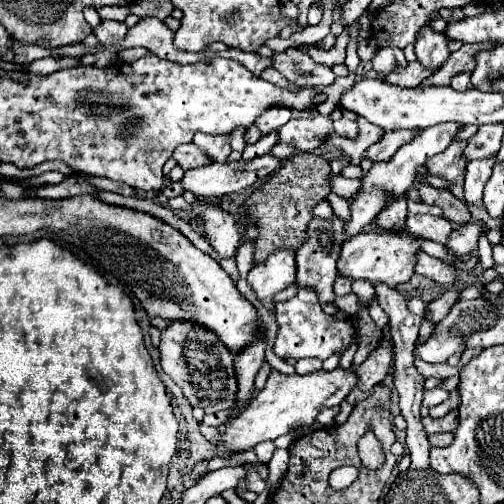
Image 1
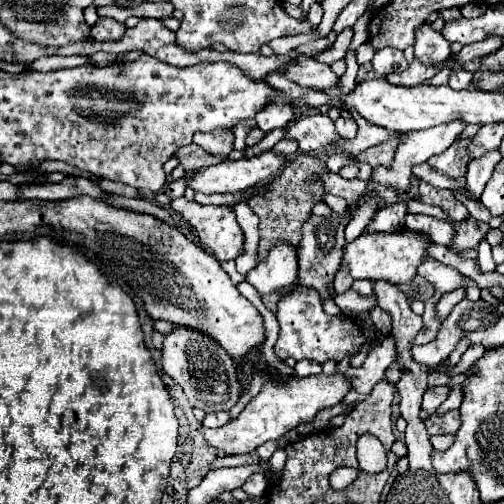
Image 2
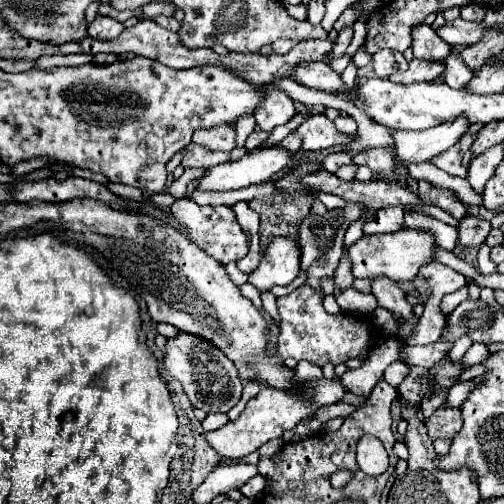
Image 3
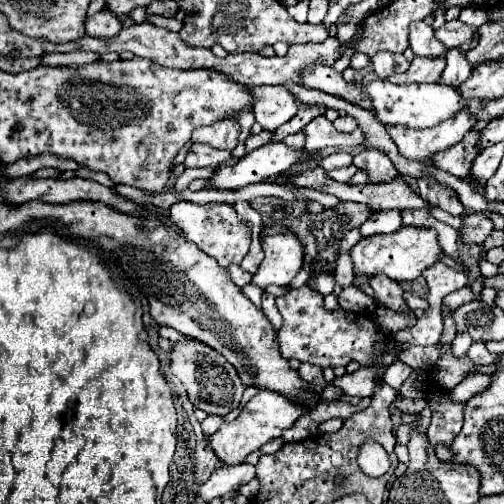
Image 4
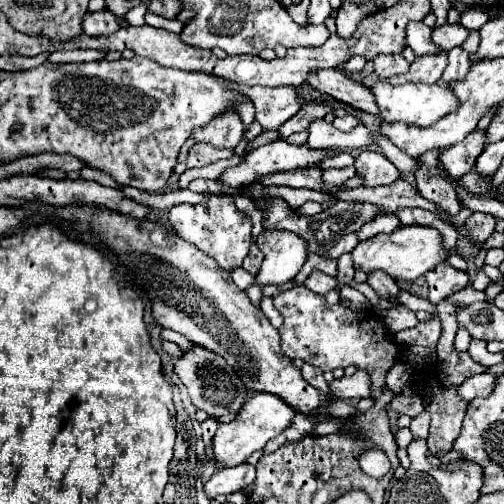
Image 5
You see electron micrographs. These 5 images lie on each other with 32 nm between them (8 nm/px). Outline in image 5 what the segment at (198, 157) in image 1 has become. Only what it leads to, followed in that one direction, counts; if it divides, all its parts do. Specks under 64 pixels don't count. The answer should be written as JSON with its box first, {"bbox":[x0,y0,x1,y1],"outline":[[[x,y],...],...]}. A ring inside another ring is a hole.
{"bbox":[188,142,234,168],"outline":[[[198,142],[190,148],[188,152],[188,168],[200,168],[200,166],[208,166],[212,162],[218,162],[222,158],[230,158],[234,156],[234,150],[228,150],[228,148],[216,148],[212,144],[204,144],[204,142]]]}

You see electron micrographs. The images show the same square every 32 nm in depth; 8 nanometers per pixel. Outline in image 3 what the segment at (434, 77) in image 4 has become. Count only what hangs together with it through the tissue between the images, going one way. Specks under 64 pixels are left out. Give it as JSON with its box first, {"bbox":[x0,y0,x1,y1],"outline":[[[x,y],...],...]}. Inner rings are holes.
{"bbox":[388,58,444,84],"outline":[[[414,58],[406,72],[392,74],[388,80],[394,84],[416,84],[416,82],[434,82],[444,72],[444,60],[420,60]]]}

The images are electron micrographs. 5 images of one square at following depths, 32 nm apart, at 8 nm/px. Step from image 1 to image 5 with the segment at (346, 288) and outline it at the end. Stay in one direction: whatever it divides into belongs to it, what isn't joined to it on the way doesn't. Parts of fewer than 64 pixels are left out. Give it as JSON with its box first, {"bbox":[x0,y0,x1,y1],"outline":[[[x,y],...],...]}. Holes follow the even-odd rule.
{"bbox":[338,254,354,286],"outline":[[[344,254],[340,256],[338,260],[338,284],[344,286],[344,284],[350,284],[354,278],[354,262],[352,262],[352,256],[350,254]]]}

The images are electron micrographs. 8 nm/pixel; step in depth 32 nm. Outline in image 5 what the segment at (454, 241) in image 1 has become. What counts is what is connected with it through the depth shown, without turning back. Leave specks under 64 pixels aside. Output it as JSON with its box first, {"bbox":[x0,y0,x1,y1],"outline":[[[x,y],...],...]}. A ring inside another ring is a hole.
{"bbox":[466,212,496,242],"outline":[[[474,212],[474,214],[466,220],[466,226],[468,226],[474,242],[486,242],[486,240],[492,236],[494,228],[496,228],[496,218],[490,216],[490,214]]]}

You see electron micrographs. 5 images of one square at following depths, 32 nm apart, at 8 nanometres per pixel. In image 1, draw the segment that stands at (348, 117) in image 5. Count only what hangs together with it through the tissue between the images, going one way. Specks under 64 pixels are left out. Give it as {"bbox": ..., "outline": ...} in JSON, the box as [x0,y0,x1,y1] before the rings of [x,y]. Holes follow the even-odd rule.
{"bbox":[334,118,358,138],"outline":[[[348,118],[334,120],[334,130],[338,136],[344,136],[344,138],[356,138],[358,136],[358,124],[354,120],[348,120]]]}

